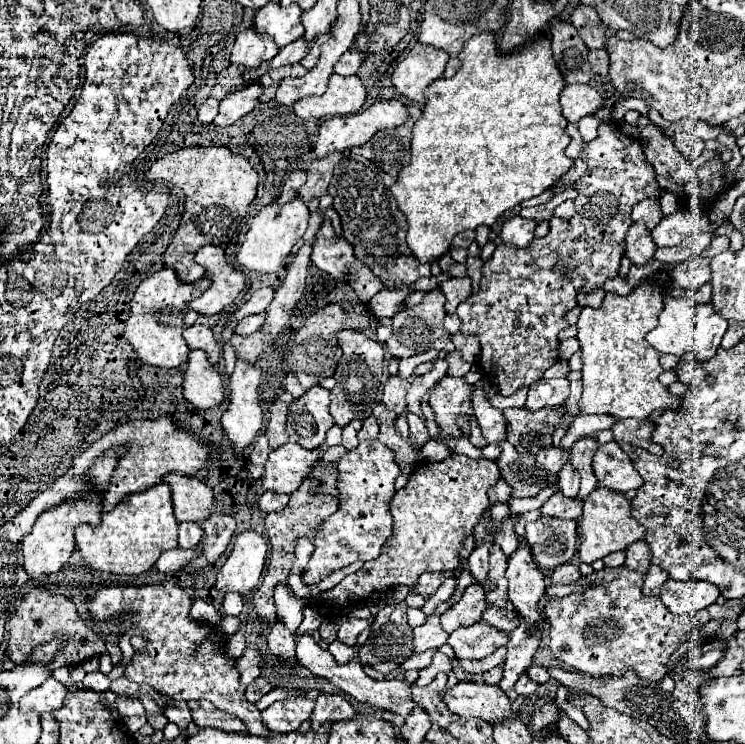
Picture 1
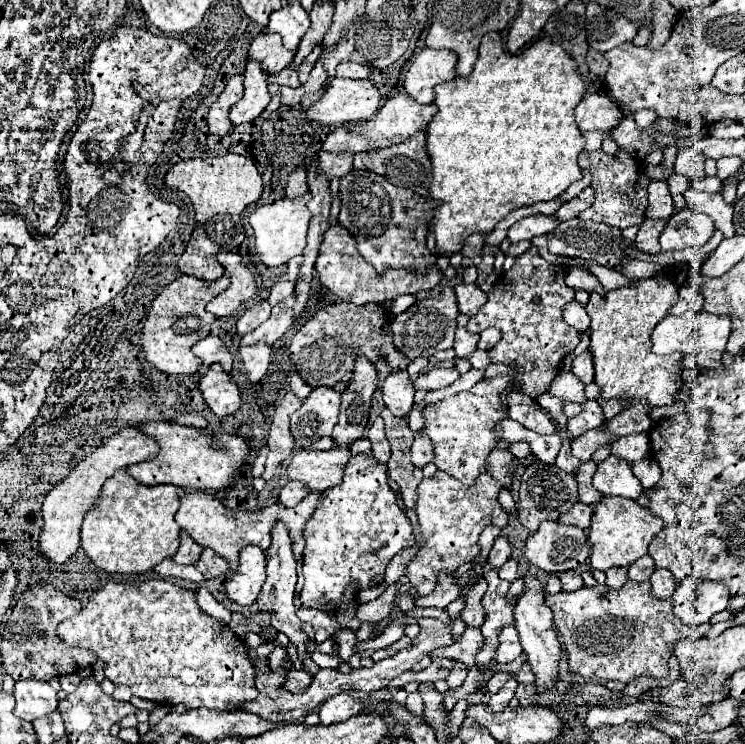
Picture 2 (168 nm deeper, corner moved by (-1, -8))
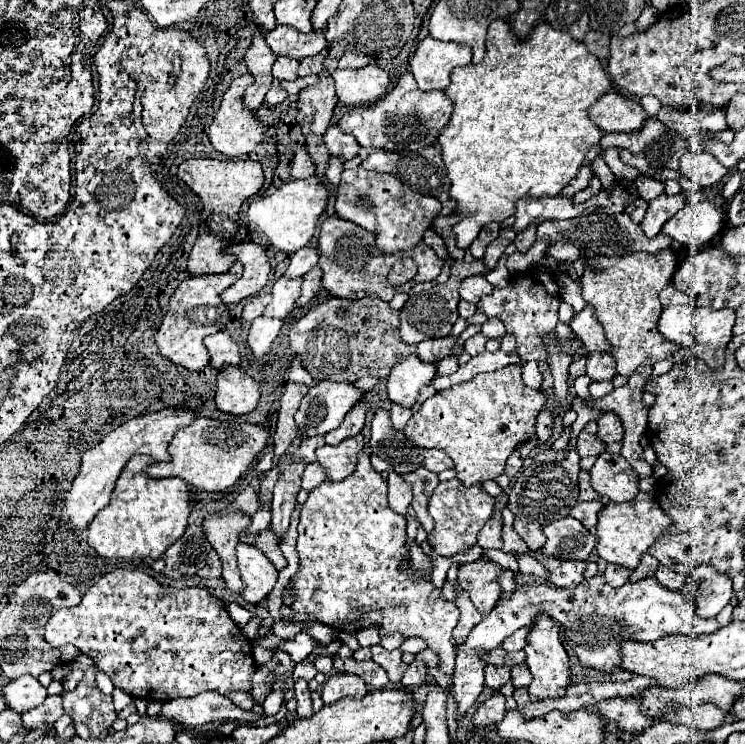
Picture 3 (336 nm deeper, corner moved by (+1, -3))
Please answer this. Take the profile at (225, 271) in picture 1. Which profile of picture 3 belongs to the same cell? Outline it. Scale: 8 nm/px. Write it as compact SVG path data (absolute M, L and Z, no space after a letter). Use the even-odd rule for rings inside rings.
M253 241L231 245L229 251L233 251L233 255L237 255L237 261L243 263L243 267L245 267L243 277L233 287L229 287L221 293L223 303L235 305L235 303L243 301L245 297L257 295L267 285L269 275L271 275L271 263L269 263L265 247L259 243L253 243Z

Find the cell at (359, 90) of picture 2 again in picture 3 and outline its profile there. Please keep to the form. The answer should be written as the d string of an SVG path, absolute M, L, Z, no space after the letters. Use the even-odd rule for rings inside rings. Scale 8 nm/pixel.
M377 65L333 71L341 105L371 105L387 93L389 73Z

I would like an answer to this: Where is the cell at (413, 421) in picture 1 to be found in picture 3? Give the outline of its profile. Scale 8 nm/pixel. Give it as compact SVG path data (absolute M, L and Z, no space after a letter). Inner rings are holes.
M425 449L425 453L423 453L423 467L429 469L429 471L433 471L433 473L441 473L445 469L451 469L453 461L443 451Z

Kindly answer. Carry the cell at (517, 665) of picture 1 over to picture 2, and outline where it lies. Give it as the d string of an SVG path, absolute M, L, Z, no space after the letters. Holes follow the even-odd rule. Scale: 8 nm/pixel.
M509 678L507 680L507 684L497 692L497 694L493 694L491 698L489 698L489 706L491 706L491 710L493 712L497 712L497 710L503 710L503 708L507 708L509 706L509 700L515 696L515 688L517 688L517 680L515 678Z

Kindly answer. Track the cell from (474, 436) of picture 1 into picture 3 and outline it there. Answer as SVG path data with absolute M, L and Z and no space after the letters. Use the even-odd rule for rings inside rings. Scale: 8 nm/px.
M514 451L506 462L505 474L513 478L520 470L523 465L523 461L520 458L519 451Z

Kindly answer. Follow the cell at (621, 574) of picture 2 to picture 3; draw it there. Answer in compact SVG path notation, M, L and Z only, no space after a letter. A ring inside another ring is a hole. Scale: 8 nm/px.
M607 565L605 573L603 573L605 581L611 587L621 587L625 581L629 581L629 575L631 575L629 569L623 569L623 567L617 567L617 565Z

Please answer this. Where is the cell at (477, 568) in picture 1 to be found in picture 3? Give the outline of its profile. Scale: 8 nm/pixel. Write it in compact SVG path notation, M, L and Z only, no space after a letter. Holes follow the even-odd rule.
M601 575L583 579L573 589L557 589L549 585L523 585L511 595L511 599L501 597L501 603L469 633L467 641L457 647L457 659L453 669L453 697L457 701L457 721L461 721L469 707L483 691L483 669L481 653L499 647L517 629L531 625L535 617L549 615L561 629L565 643L573 649L579 661L591 669L613 671L619 665L619 645L623 639L649 641L667 635L693 635L693 633L713 633L719 629L715 617L703 619L697 613L697 605L689 601L681 591L665 589L655 577L641 579L639 583L625 583L613 589L605 583Z

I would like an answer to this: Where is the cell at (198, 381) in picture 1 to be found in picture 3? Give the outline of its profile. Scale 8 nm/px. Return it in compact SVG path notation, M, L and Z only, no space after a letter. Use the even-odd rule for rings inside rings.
M223 367L217 377L217 409L231 415L255 411L261 399L259 385L241 367Z

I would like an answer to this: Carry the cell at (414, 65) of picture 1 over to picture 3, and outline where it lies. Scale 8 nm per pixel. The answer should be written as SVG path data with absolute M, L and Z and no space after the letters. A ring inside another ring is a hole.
M425 37L411 63L409 69L415 75L415 81L421 91L427 89L445 89L451 83L451 71L457 65L467 65L471 61L471 47L453 43L453 41L439 41L433 37Z

